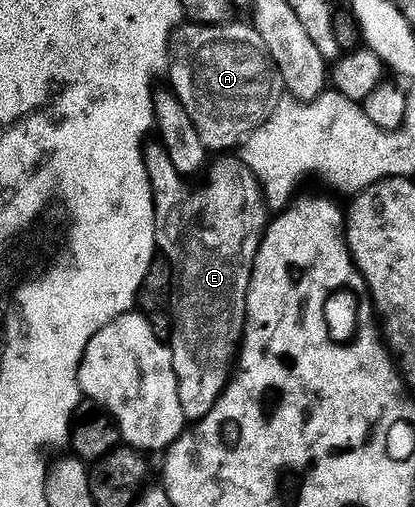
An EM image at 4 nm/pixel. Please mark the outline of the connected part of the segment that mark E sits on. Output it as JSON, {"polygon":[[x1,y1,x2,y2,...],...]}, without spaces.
{"polygon":[[160,143,148,145,144,146,143,152,147,189,153,194,153,243,156,252,168,261,169,272,173,275,167,344,177,380,179,407,186,422,196,423,211,412,213,404,229,384,231,366,243,336,245,296,249,290,253,260,261,236,265,234,267,202,259,178,249,170,246,162,236,156,218,156,221,158,204,170,205,182,198,189,189,190,185,186,188,185,186,178,171,167,165,148]]}

